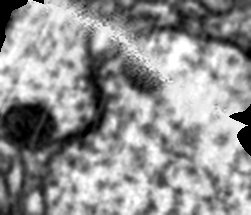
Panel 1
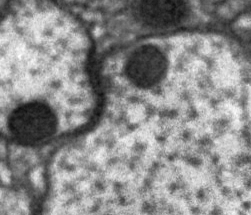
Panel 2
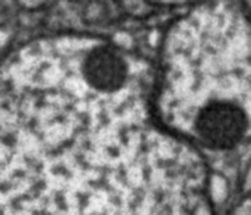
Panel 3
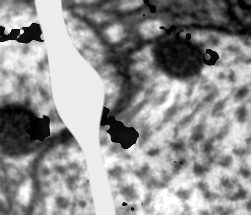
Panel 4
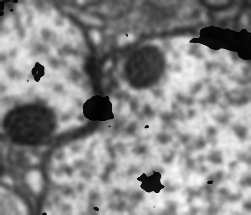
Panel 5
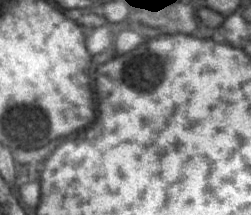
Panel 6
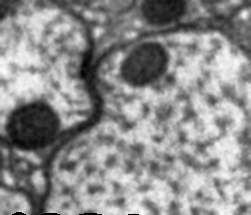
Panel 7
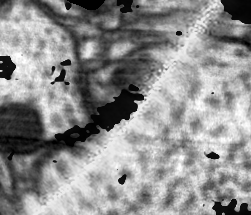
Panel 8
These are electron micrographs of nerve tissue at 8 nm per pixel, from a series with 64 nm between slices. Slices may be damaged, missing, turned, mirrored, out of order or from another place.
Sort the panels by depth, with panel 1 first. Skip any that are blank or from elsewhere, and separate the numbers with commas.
1, 8, 6, 4, 3, 5, 7, 2

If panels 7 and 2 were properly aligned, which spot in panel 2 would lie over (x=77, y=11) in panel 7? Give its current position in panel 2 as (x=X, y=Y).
(x=76, y=13)

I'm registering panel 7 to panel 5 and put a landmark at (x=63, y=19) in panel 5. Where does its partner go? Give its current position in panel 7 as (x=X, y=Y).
(x=65, y=18)

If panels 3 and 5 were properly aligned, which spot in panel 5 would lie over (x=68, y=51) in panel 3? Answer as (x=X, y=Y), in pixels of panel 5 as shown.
(x=181, y=50)

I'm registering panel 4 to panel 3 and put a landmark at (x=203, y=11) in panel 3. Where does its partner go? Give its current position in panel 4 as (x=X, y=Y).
(x=28, y=11)

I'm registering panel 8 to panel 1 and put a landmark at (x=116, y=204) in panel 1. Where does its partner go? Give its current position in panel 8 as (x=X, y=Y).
(x=109, y=201)

